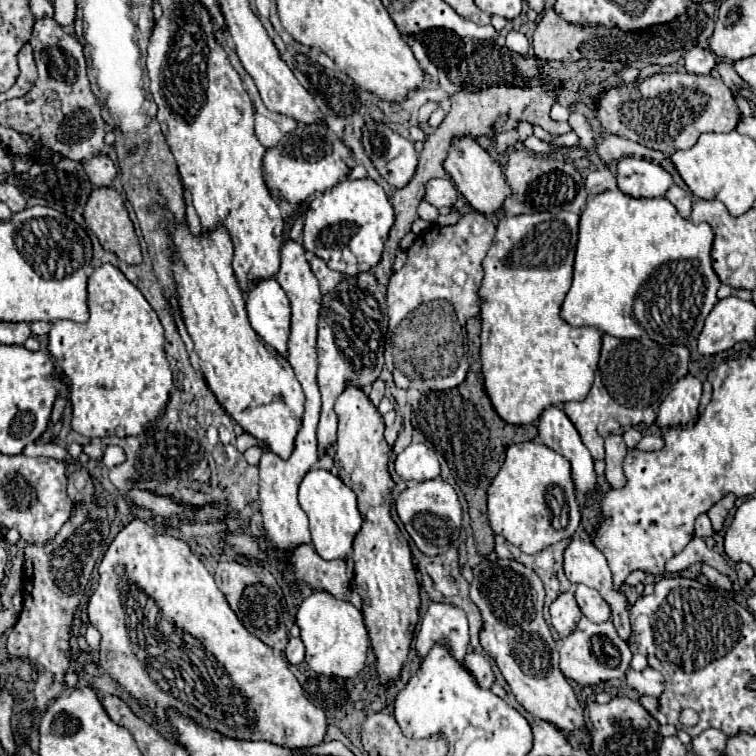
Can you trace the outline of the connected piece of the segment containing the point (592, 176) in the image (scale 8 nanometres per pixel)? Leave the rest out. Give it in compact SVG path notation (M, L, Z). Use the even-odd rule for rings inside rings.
M602 168L602 170L594 170L588 174L586 178L586 190L588 194L598 194L604 190L616 188L616 172L612 172L610 168Z

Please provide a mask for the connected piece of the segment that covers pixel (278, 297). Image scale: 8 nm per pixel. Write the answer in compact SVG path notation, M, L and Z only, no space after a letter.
M274 278L254 284L246 298L246 310L252 328L266 346L276 350L280 356L286 356L292 314L290 300L280 284Z

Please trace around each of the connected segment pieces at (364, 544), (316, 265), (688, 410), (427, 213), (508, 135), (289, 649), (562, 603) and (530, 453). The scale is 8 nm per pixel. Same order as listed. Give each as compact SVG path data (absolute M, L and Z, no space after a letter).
M348 384L344 392L338 396L334 412L338 416L338 440L334 446L334 466L338 470L338 476L342 482L352 488L358 496L358 508L364 518L362 530L358 532L354 540L354 550L352 550L352 560L354 560L354 590L362 596L362 612L364 612L364 622L370 632L372 640L372 652L376 656L376 672L378 680L388 686L394 680L400 678L402 666L408 660L410 644L414 638L416 624L420 620L418 610L420 610L420 584L416 580L416 566L410 554L410 546L406 538L402 538L396 522L392 520L390 514L390 504L392 504L392 488L394 480L390 478L388 472L388 458L390 458L390 446L384 440L384 418L378 412L378 408L370 402L370 398L364 394L360 386Z
M312 256L312 260L310 260L310 268L312 268L314 276L316 276L318 282L320 282L320 290L322 290L322 294L330 292L330 288L334 288L334 286L338 284L338 280L344 278L340 272L330 270L328 264L326 264L322 258L318 258L318 256Z
M686 374L674 386L666 400L660 404L656 424L660 428L674 426L674 424L690 424L698 416L702 396L702 382L700 378Z
M422 200L422 204L418 206L418 216L420 216L422 220L426 220L426 222L430 222L430 224L434 224L434 222L438 220L438 216L440 216L440 212L438 212L438 208L434 208L432 204L428 204L426 200Z
M504 132L504 134L494 138L494 150L496 152L504 152L506 148L514 146L516 142L518 142L518 134L516 132Z
M290 638L286 646L286 658L290 664L300 664L304 660L304 642L300 638Z
M568 590L564 594L560 594L552 604L550 604L550 620L552 626L556 628L556 632L560 636L566 636L574 630L574 624L582 618L582 612L576 604L574 592Z
M540 442L512 444L506 450L506 460L494 478L494 484L490 484L488 520L494 534L504 536L526 554L538 554L560 540L572 538L580 526L582 510L570 462Z

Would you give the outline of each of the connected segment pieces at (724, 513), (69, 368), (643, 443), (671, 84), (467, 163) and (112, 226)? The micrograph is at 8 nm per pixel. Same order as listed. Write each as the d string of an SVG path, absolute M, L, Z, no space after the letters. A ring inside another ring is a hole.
M724 496L718 504L714 504L714 508L710 508L708 518L712 520L712 526L716 532L720 532L724 528L724 522L728 518L728 514L736 508L736 498L734 496Z
M104 264L104 266L96 268L94 274L88 278L88 306L90 306L90 318L88 318L88 322L78 324L78 322L70 322L70 320L58 320L58 322L54 322L54 326L52 326L50 334L48 334L48 350L50 350L52 358L56 360L56 366L70 380L70 400L72 400L72 408L74 408L72 428L76 432L80 432L82 436L88 436L88 438L104 438L104 436L110 436L110 434L116 434L116 436L134 436L134 434L140 434L148 422L152 422L152 420L156 420L160 416L160 412L164 410L164 406L168 402L170 390L174 388L172 372L170 372L170 366L168 366L168 360L166 360L166 354L164 354L164 330L162 330L162 324L160 324L156 312L152 310L152 306L142 296L142 292L112 264Z
M646 434L646 436L642 436L642 440L636 444L636 448L638 448L638 450L658 450L658 448L662 448L662 440L660 440L660 436Z
M654 74L636 84L614 84L594 100L594 116L604 130L628 138L646 148L672 156L676 150L692 148L706 132L732 132L740 122L740 110L728 86L714 76Z
M458 140L454 148L450 148L450 156L444 162L446 172L452 176L456 188L462 192L462 196L468 200L468 204L480 212L480 214L496 214L502 210L502 204L506 198L512 196L512 190L506 182L506 176L500 168L500 164L490 156L488 150L478 146L474 140Z
M94 188L86 206L84 206L84 220L88 224L88 228L98 236L100 244L104 250L114 252L120 260L128 262L128 264L140 264L142 262L142 254L140 254L140 244L138 238L134 234L134 226L132 220L128 218L128 212L124 208L124 200L122 196L112 188Z

